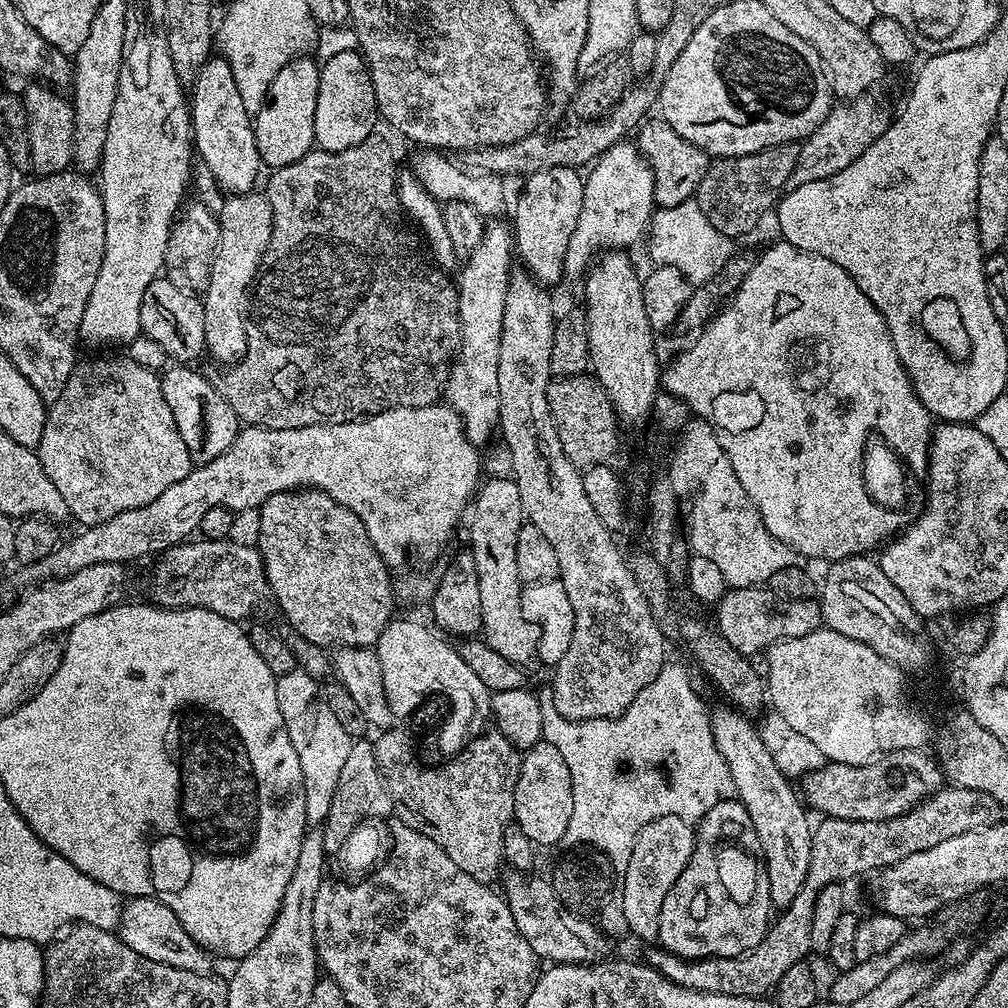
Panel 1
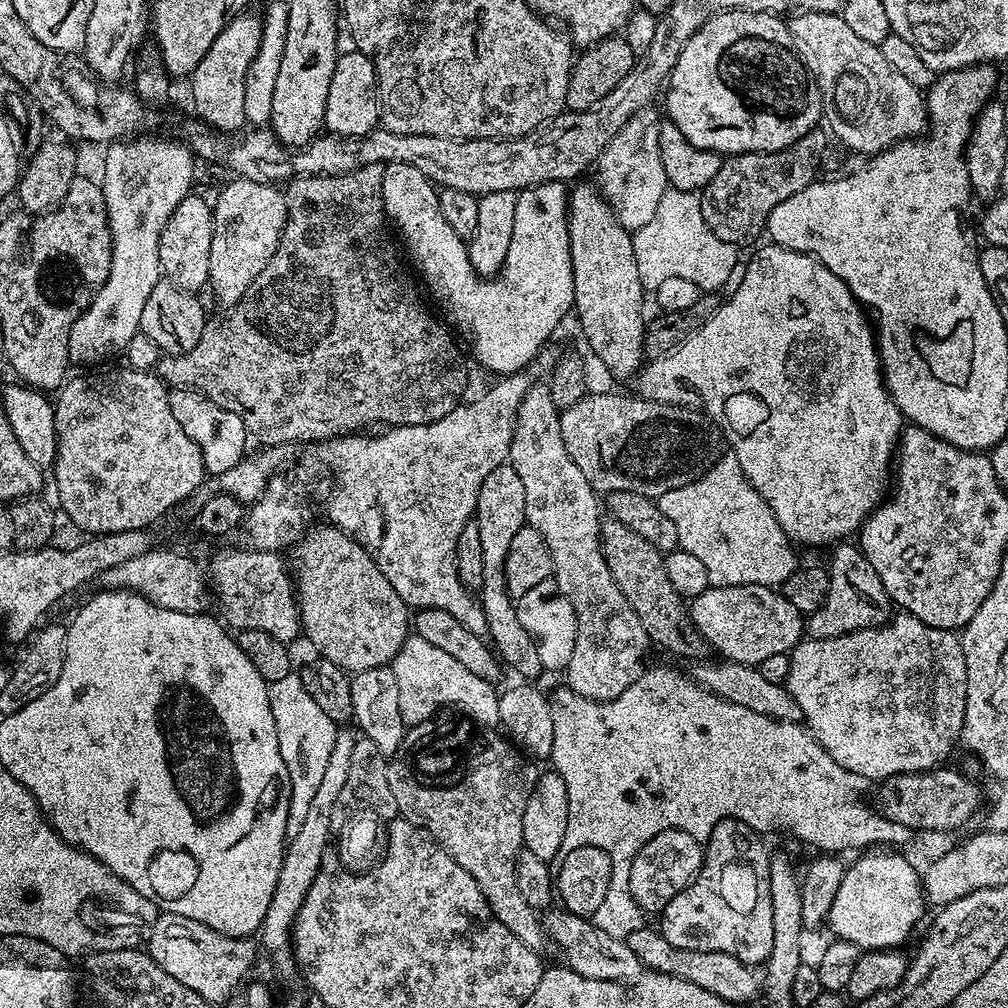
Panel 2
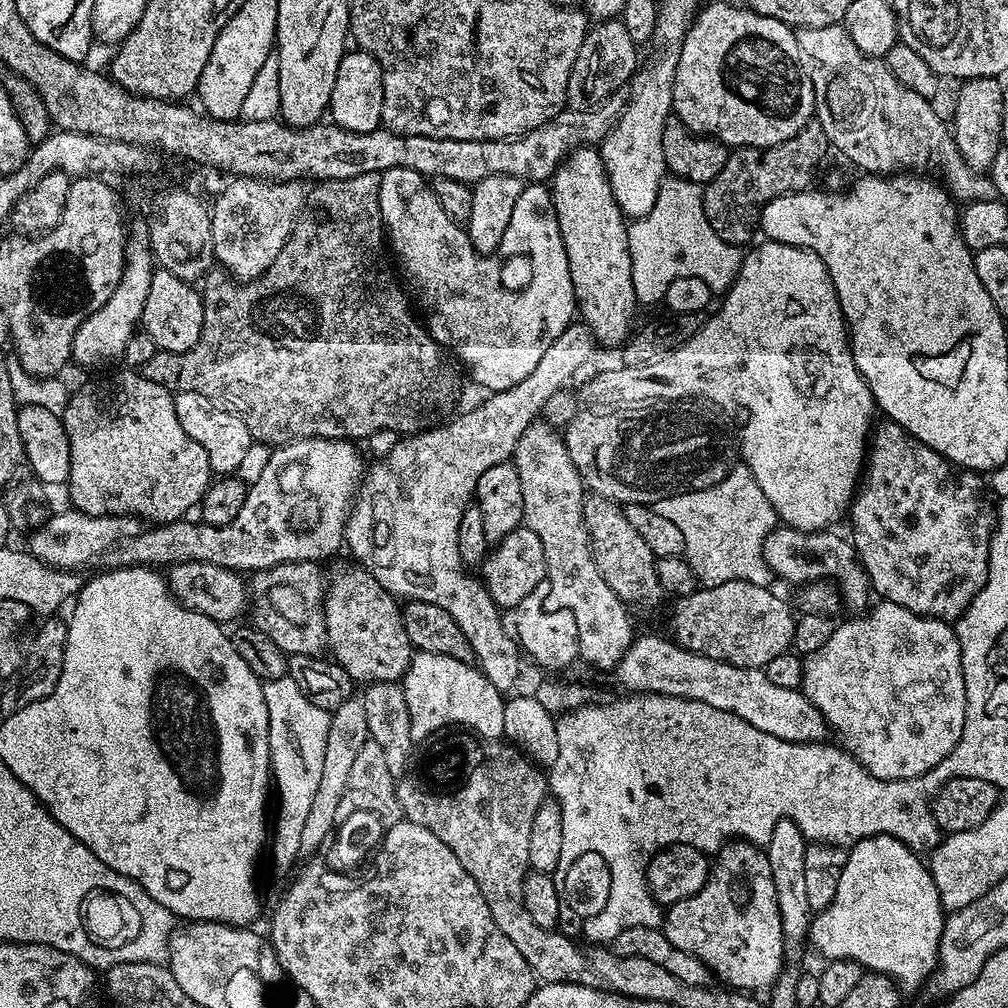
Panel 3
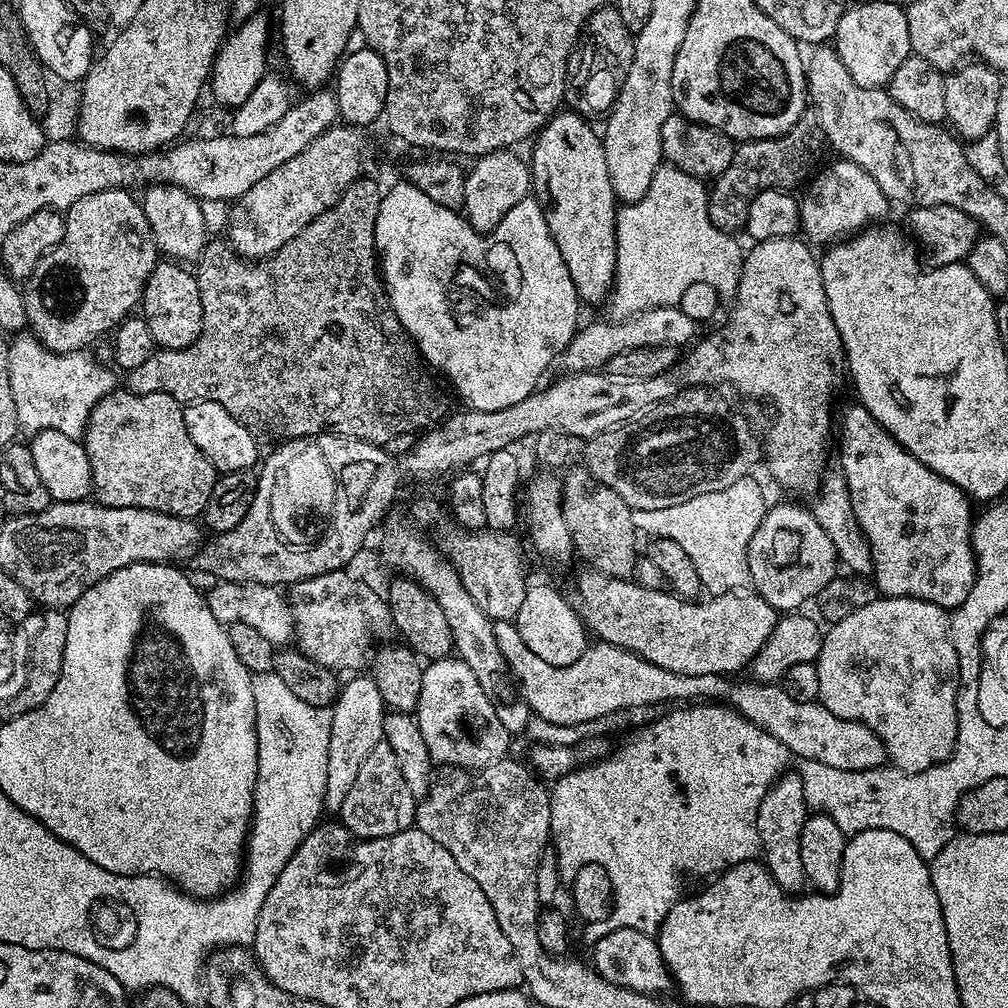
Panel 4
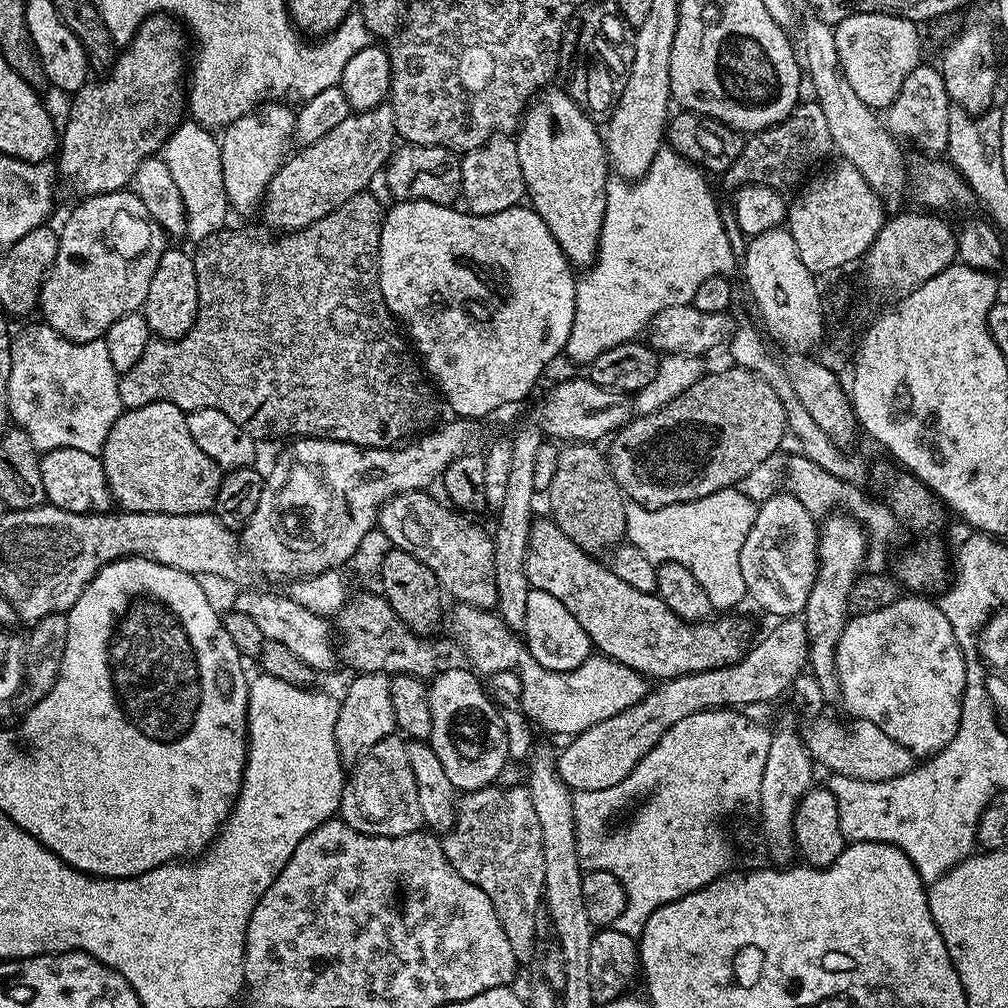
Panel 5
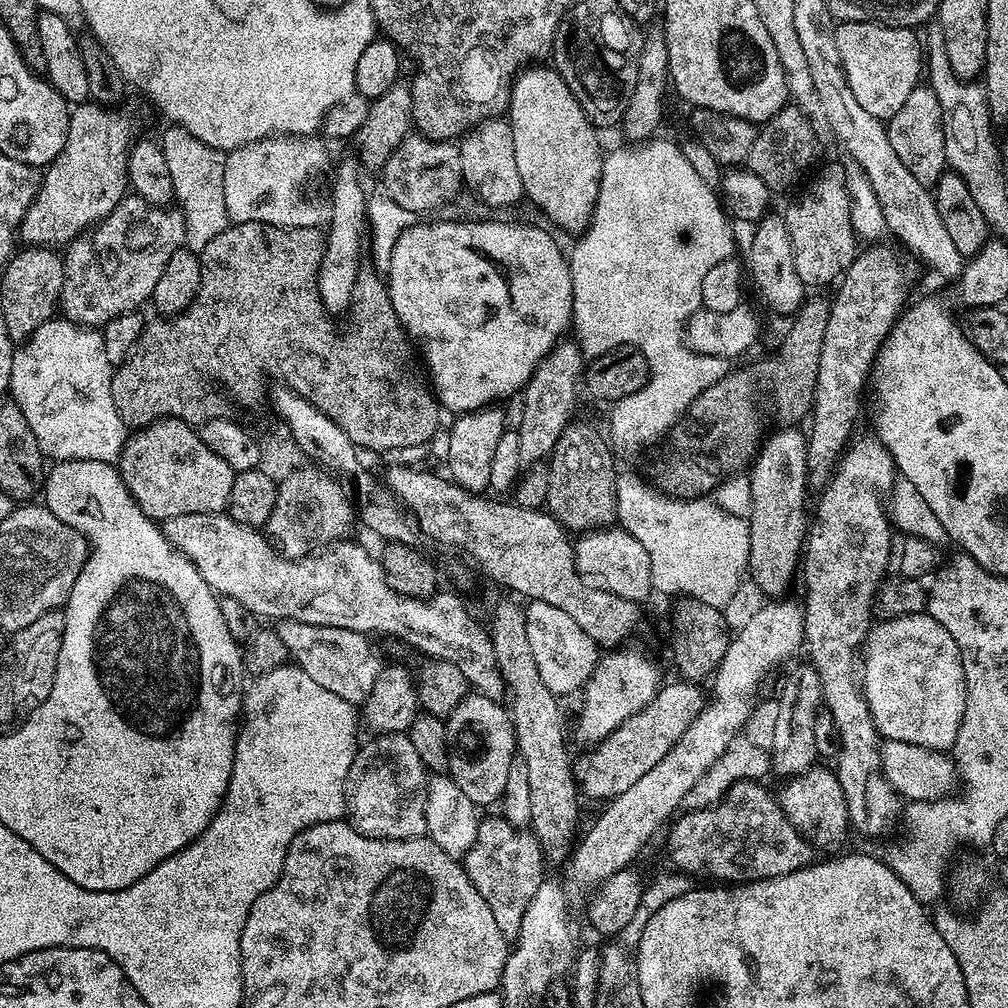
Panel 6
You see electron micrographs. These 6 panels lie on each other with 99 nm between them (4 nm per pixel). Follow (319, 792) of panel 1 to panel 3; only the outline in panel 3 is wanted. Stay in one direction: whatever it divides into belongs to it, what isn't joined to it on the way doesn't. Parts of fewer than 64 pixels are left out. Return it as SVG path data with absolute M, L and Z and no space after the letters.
M289 675L263 681L268 707L270 758L274 792L280 795L280 813L274 816L274 831L270 836L272 864L280 872L288 872L296 858L301 857L302 825L310 814L318 782L322 782L322 762L326 758L326 738L330 734L332 713L314 706Z

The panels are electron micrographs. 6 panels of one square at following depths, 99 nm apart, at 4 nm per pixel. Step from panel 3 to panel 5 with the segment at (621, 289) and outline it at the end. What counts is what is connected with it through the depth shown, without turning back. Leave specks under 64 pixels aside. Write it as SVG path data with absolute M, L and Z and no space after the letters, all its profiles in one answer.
M545 90L528 105L522 123L515 137L518 162L522 166L524 187L530 206L550 226L554 242L562 246L569 264L573 269L584 270L596 261L600 250L602 222L606 214L606 190L610 179L610 161L606 151L606 140L596 129L591 115L585 112L567 91L552 92Z

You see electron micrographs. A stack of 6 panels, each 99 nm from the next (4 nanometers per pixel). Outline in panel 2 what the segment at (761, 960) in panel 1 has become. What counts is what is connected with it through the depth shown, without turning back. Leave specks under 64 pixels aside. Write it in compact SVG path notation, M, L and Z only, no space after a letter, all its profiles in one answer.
M645 926L634 930L626 939L630 950L638 956L641 965L664 976L680 978L693 982L708 993L740 1006L752 1001L763 991L763 973L755 966L742 963L740 959L721 951L686 950L682 947L670 946L665 936L655 927Z

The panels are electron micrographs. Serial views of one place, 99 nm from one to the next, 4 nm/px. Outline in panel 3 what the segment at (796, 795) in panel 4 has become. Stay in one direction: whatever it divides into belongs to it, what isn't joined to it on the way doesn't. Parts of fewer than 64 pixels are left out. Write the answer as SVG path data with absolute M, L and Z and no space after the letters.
M780 820L774 826L774 834L770 834L770 842L766 845L770 870L774 878L774 890L778 902L778 914L782 918L782 934L784 946L789 961L796 960L800 956L800 947L808 936L808 927L814 920L814 914L810 910L810 902L806 895L806 850L808 844L805 841L802 830L794 821Z

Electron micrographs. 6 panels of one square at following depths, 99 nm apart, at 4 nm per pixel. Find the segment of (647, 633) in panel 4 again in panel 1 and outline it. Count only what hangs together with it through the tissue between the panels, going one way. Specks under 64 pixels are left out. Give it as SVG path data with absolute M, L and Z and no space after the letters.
M767 586L758 588L733 588L725 591L724 597L715 605L716 622L714 628L719 632L734 650L738 650L744 656L755 657L755 652L763 653L765 650L777 644L779 640L789 640L790 638L802 638L802 634L810 634L816 628L821 627L820 602L819 599L811 600L787 600L778 598Z

